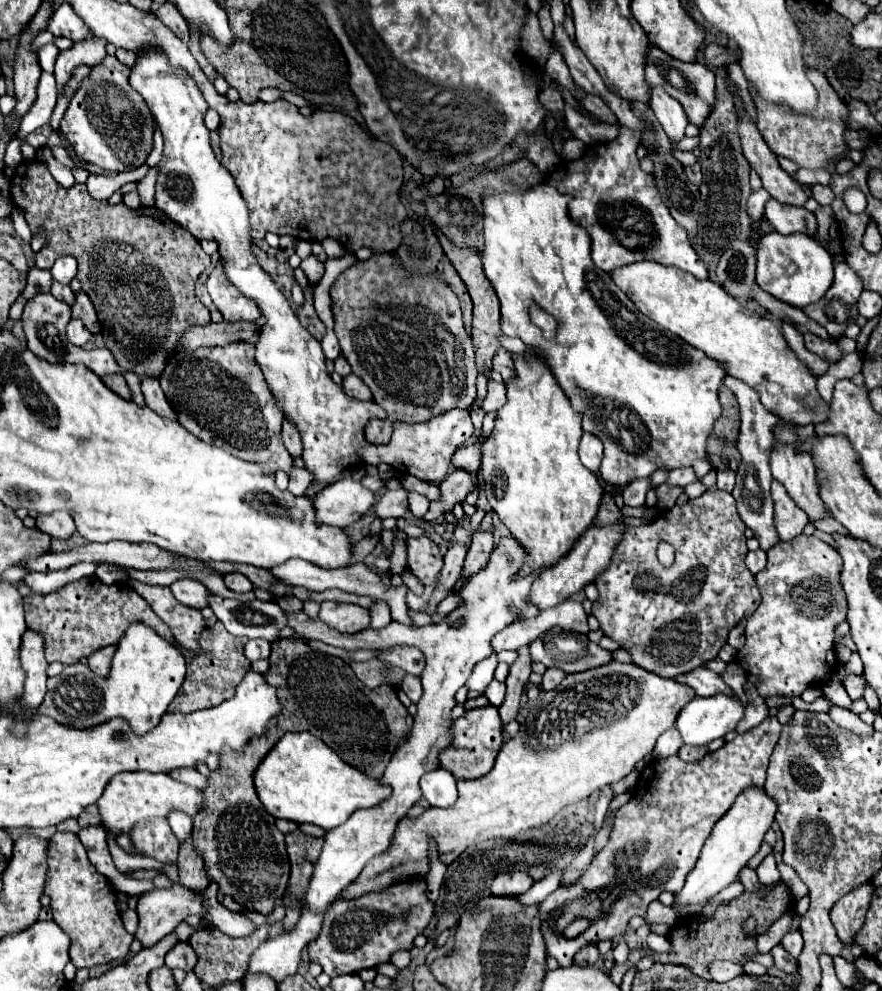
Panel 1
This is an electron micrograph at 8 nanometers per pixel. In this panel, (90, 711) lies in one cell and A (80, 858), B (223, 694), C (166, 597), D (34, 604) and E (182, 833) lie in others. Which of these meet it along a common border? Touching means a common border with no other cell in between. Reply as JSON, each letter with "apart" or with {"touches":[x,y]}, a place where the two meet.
{"A":"apart","B":{"touches":[181,682]},"C":{"touches":[178,645]},"D":{"touches":[147,625]},"E":"apart"}

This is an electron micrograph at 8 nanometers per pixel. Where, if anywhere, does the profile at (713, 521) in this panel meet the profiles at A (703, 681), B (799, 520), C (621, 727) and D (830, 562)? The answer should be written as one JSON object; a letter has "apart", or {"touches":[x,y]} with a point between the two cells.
{"A":{"touches":[689,672]},"B":"apart","C":{"touches":[651,672]},"D":{"touches":[760,597]}}

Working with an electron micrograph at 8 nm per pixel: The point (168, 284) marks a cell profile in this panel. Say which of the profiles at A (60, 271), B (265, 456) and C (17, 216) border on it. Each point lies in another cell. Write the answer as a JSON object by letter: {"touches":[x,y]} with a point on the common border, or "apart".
{"A":{"touches":[66,255]},"B":{"touches":[166,361]},"C":{"touches":[25,217]}}

